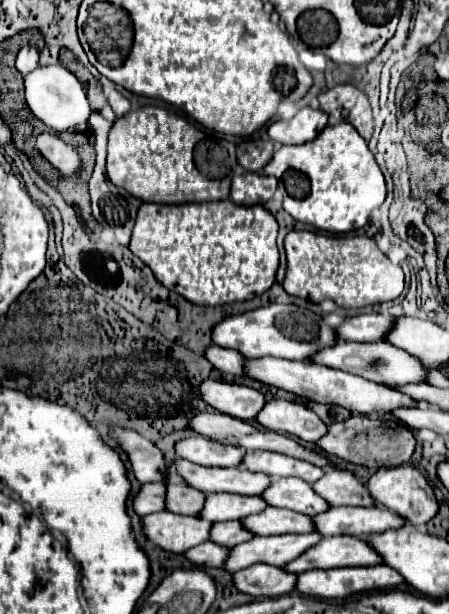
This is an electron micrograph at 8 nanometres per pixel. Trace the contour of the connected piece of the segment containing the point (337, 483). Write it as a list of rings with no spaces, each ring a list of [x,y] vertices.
[[[327,469],[325,475],[319,481],[315,481],[311,487],[319,497],[323,497],[329,503],[329,507],[375,505],[371,495],[367,493],[367,487],[363,487],[361,481],[347,471]]]

